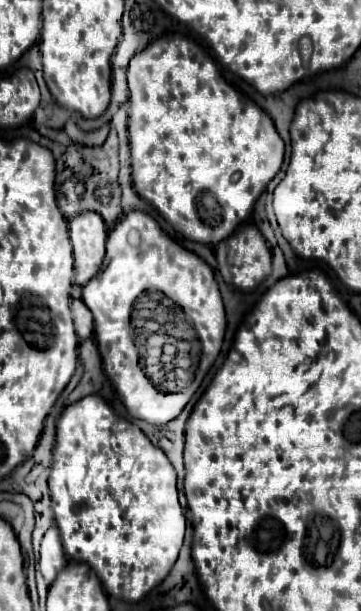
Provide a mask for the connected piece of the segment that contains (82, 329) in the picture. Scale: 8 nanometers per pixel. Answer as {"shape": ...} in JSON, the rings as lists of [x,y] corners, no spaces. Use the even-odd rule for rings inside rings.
{"shape":[[[81,299],[71,301],[71,311],[73,311],[73,323],[75,323],[75,333],[79,339],[89,339],[93,335],[93,315],[87,309],[87,305]]]}

